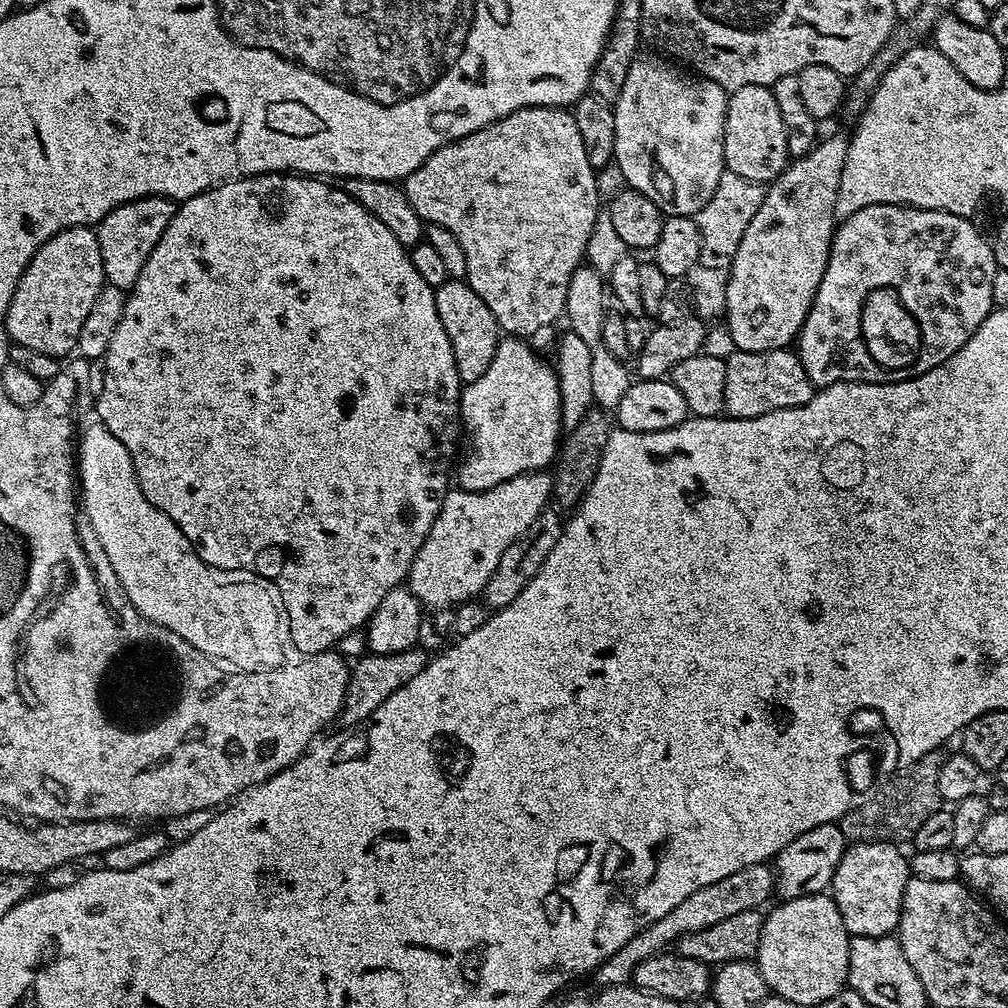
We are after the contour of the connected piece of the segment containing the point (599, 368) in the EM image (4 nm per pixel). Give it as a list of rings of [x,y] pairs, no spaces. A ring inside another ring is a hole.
[[[591,266],[576,268],[570,278],[570,286],[566,290],[564,316],[566,317],[566,321],[568,320],[567,327],[570,331],[578,334],[578,338],[582,338],[582,342],[586,342],[586,346],[590,346],[590,359],[594,362],[590,366],[590,370],[594,373],[593,401],[601,409],[615,410],[618,402],[622,402],[622,394],[626,394],[626,390],[628,389],[630,368],[625,361],[618,359],[614,354],[610,354],[610,350],[606,350],[606,346],[600,341],[604,317],[606,315],[604,294],[606,296],[606,280],[598,270]]]

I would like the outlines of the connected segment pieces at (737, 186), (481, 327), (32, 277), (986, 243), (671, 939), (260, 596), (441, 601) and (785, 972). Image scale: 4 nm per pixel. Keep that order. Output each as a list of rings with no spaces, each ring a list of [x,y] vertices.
[[[725,169],[718,180],[714,194],[702,210],[696,212],[695,221],[698,226],[699,236],[702,238],[699,250],[699,263],[707,268],[728,269],[731,267],[734,254],[741,245],[743,234],[750,221],[760,206],[767,192],[767,187],[752,180],[744,179],[741,175],[734,174]]]
[[[451,278],[434,289],[438,318],[442,318],[442,326],[446,330],[446,338],[450,338],[450,350],[454,350],[454,366],[458,370],[461,385],[478,382],[486,370],[490,370],[490,362],[499,346],[502,333],[494,314],[490,314],[490,306],[474,294],[474,290],[464,280]]]
[[[81,226],[59,232],[37,250],[14,290],[14,298],[10,302],[8,313],[2,318],[2,324],[8,331],[7,339],[13,344],[30,346],[30,350],[39,350],[41,354],[50,354],[57,358],[75,353],[82,322],[86,322],[86,314],[90,314],[94,298],[98,298],[105,283],[102,254],[95,231],[91,227]]]
[[[903,204],[866,206],[858,210],[858,214],[850,214],[839,221],[818,294],[810,306],[806,322],[800,327],[798,337],[800,361],[817,389],[829,388],[842,380],[851,384],[889,383],[889,370],[876,364],[867,352],[860,332],[864,299],[879,288],[898,286],[902,303],[915,314],[920,325],[922,347],[914,363],[917,373],[928,372],[934,366],[946,362],[946,358],[953,356],[973,336],[978,326],[982,326],[984,319],[994,310],[992,283],[997,267],[989,237],[984,237],[972,223],[967,216],[910,208]]]
[[[765,862],[746,866],[746,870],[738,870],[722,878],[722,882],[714,882],[705,888],[694,890],[690,898],[686,898],[679,906],[674,906],[666,918],[652,924],[653,930],[643,932],[642,938],[662,948],[673,945],[681,936],[694,930],[706,930],[706,926],[714,926],[714,922],[722,922],[734,914],[742,914],[742,910],[760,910],[768,899],[773,899],[776,891],[776,874],[771,863]]]
[[[93,422],[85,432],[83,429],[82,439],[78,444],[78,484],[82,489],[82,512],[86,517],[86,524],[88,520],[105,558],[108,559],[105,560],[107,567],[118,574],[118,582],[126,598],[145,618],[178,634],[178,638],[186,638],[190,646],[202,650],[202,654],[206,654],[225,670],[243,672],[245,668],[256,668],[256,665],[261,665],[265,660],[270,663],[279,660],[277,649],[284,648],[284,640],[280,638],[280,630],[284,626],[278,628],[278,624],[272,624],[276,620],[270,620],[280,616],[276,614],[276,608],[272,608],[276,590],[270,584],[262,584],[260,578],[256,580],[246,574],[246,569],[234,570],[234,574],[224,574],[226,584],[222,584],[224,580],[216,580],[219,567],[202,562],[202,558],[198,558],[198,554],[192,549],[192,543],[186,538],[186,534],[182,534],[182,530],[178,530],[172,519],[145,498],[140,483],[136,480],[132,455],[102,423]]]
[[[544,470],[515,476],[490,490],[481,492],[467,492],[462,487],[448,491],[434,518],[434,526],[430,526],[430,534],[426,534],[426,542],[422,542],[412,568],[408,571],[406,586],[414,594],[414,598],[418,598],[418,602],[428,610],[431,608],[452,610],[465,601],[479,597],[498,570],[502,554],[514,541],[520,539],[540,512],[549,507],[551,494],[552,476]]]
[[[821,894],[815,898],[803,896],[777,903],[776,912],[764,916],[760,950],[754,960],[760,969],[762,978],[769,989],[782,998],[790,998],[790,1002],[798,1002],[801,1006],[819,1006],[826,998],[834,998],[848,979],[848,942],[849,935],[844,929],[842,914],[836,901]]]

